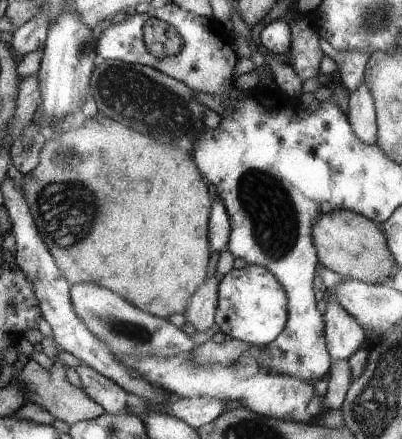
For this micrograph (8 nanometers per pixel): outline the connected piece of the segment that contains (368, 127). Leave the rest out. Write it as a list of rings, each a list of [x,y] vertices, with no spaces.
[[[365,82],[354,92],[349,92],[349,97],[347,101],[347,107],[351,111],[349,114],[349,122],[353,125],[353,130],[356,131],[357,136],[364,144],[376,143],[377,142],[377,116],[375,100],[367,87]]]

